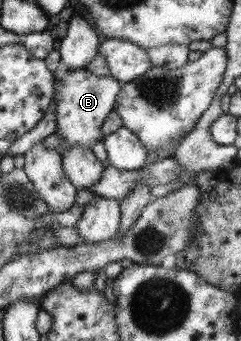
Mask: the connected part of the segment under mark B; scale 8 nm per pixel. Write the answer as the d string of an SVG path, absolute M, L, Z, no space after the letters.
M59 65L53 74L53 85L55 93L55 131L53 134L59 136L57 152L61 153L63 148L71 146L85 146L91 149L92 145L103 139L101 126L107 114L113 109L115 98L120 90L121 84L110 75L97 76L86 68L79 70L65 70Z

